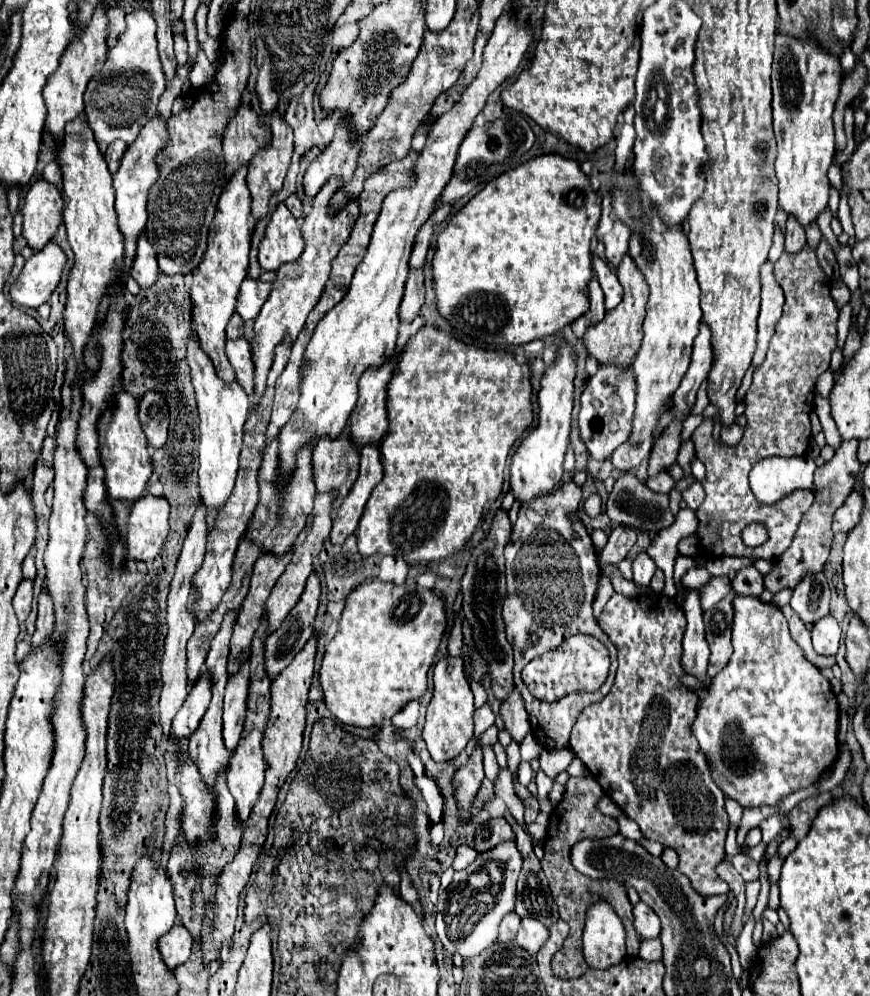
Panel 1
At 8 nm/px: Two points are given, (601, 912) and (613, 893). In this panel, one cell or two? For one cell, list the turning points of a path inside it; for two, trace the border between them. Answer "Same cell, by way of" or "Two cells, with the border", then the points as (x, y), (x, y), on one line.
Two cells, with the border (582, 951), (586, 913), (591, 904), (604, 900), (613, 907), (613, 912), (617, 913), (617, 916), (620, 917), (624, 924), (627, 956)

